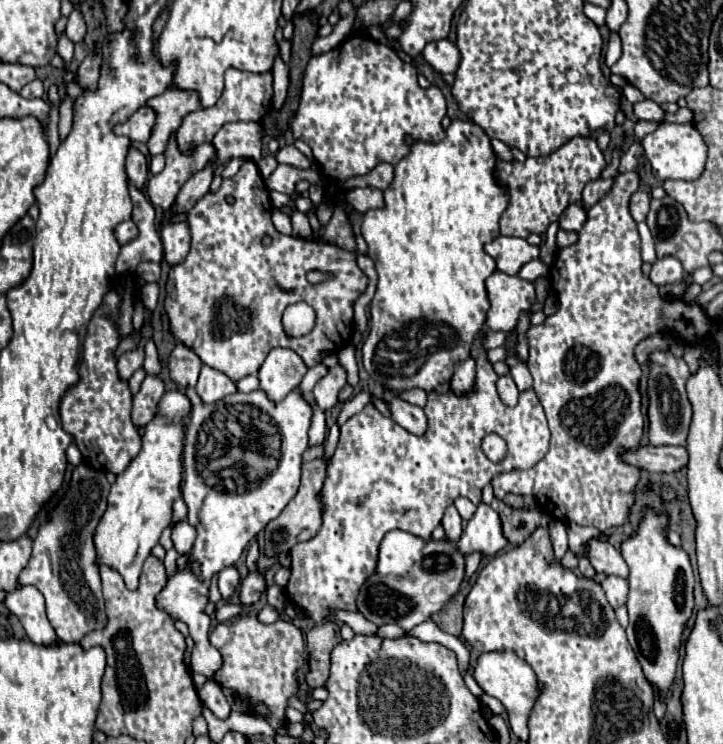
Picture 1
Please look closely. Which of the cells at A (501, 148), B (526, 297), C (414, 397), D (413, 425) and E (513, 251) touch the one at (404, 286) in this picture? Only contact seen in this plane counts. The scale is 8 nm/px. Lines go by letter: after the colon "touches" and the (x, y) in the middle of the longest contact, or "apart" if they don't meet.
A: touches (492, 148)
B: touches (487, 296)
C: touches (414, 388)
D: touches (390, 390)
E: touches (488, 253)

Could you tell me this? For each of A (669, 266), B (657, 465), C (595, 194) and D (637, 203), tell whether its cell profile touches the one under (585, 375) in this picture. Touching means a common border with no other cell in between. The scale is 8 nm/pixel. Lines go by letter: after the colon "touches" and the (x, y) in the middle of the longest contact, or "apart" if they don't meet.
A: touches (652, 282)
B: touches (625, 461)
C: touches (605, 195)
D: touches (628, 206)

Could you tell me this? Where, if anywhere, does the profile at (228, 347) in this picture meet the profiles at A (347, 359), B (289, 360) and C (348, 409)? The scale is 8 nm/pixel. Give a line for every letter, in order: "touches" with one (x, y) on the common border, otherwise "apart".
A: touches (341, 347)
B: touches (286, 347)
C: apart

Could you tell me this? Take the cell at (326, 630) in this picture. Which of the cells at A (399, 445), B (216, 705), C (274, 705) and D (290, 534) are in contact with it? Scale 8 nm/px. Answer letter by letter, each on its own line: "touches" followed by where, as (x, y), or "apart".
A: touches (324, 620)
B: apart
C: touches (304, 644)
D: apart

